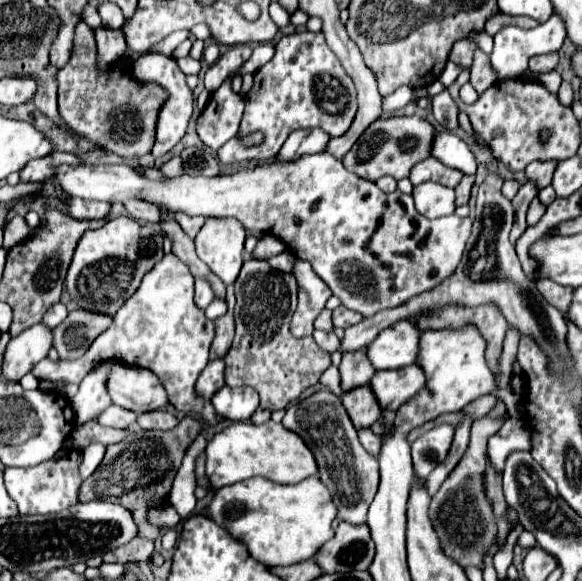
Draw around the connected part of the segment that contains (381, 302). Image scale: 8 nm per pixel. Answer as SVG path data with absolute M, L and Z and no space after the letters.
M327 151L299 157L297 161L285 161L285 165L281 165L281 161L277 161L275 157L253 169L215 177L181 175L173 179L151 181L139 175L129 165L81 165L75 169L61 167L55 171L55 175L61 187L71 197L79 199L125 203L125 199L133 197L157 207L165 207L169 213L183 211L189 215L205 217L237 217L247 231L263 231L267 235L273 235L281 239L295 257L309 261L313 265L313 271L329 285L333 295L339 297L345 307L361 313L363 317L373 317L383 309L403 305L411 297L439 285L457 269L471 233L471 217L461 219L457 215L449 215L429 221L415 209L411 195L403 195L401 191L383 193L375 183L347 171L343 163Z

